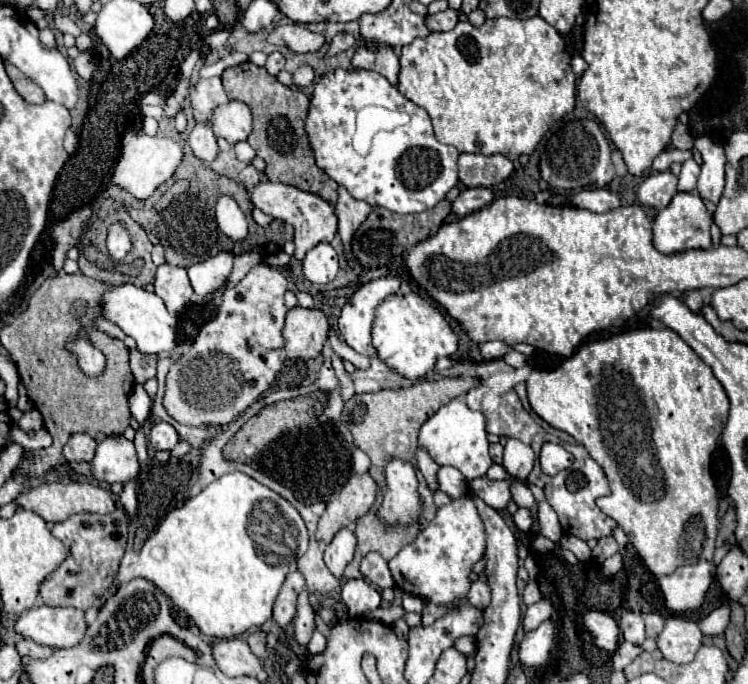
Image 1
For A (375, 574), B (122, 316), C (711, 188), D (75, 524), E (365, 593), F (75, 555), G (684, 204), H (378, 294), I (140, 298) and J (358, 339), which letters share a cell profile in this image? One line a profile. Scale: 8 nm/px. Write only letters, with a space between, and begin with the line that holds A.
A
B I
C
D F
E
G
H J

